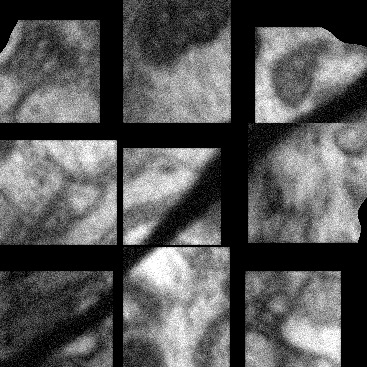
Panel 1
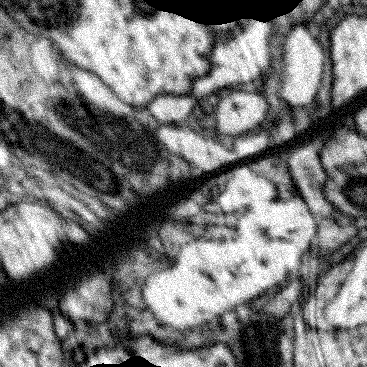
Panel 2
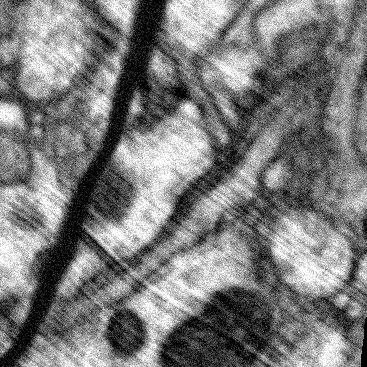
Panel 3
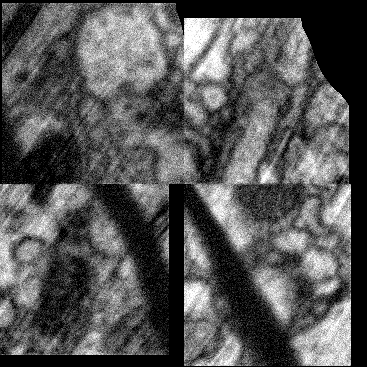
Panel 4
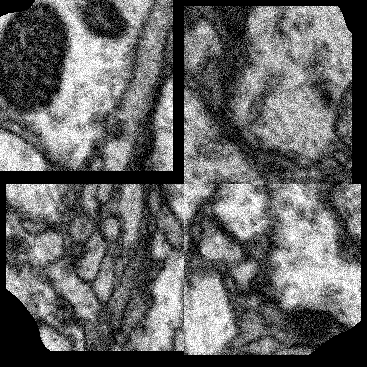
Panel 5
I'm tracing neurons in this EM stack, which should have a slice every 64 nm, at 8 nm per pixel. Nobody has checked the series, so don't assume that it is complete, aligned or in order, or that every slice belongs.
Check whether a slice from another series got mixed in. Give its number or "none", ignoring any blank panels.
2

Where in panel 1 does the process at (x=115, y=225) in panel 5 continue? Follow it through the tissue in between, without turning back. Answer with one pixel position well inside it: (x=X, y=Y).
(x=80, y=195)

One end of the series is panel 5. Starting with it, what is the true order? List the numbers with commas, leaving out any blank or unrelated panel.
5, 3, 1, 4

